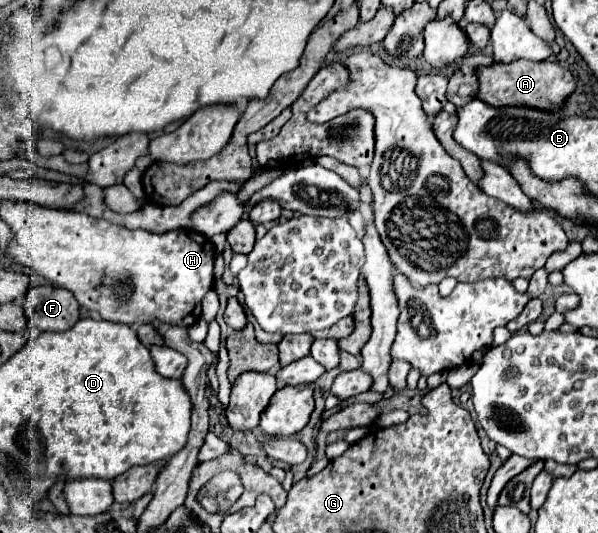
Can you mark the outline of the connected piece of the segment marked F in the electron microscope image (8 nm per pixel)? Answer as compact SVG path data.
M57 286L29 288L23 298L23 310L29 324L37 326L41 332L63 332L79 320L77 300L69 294L69 290Z

